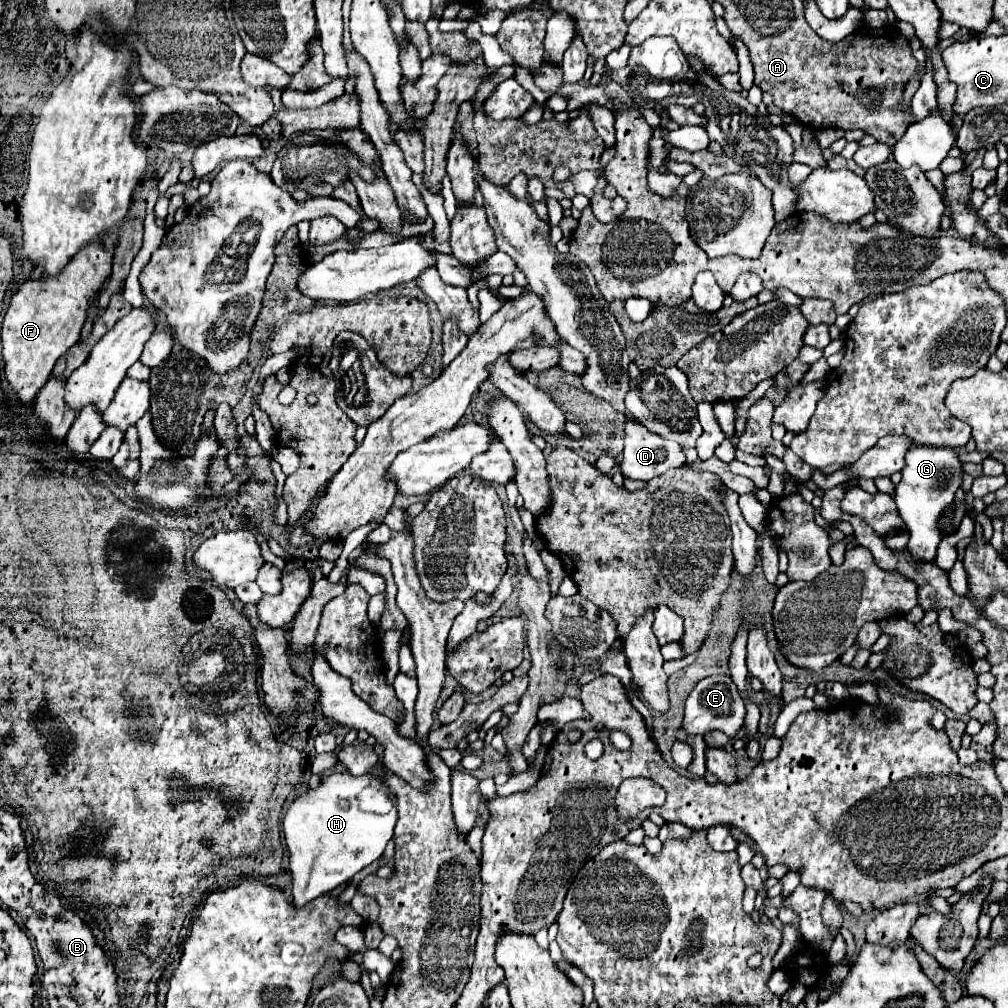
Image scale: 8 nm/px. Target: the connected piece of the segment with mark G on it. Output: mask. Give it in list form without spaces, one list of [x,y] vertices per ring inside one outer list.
[[[911,447],[905,457],[903,479],[895,487],[895,503],[901,519],[909,529],[909,553],[917,563],[931,563],[935,559],[941,533],[937,529],[937,519],[949,503],[953,503],[955,491],[961,487],[961,463],[957,453],[951,449],[929,449],[929,447]]]

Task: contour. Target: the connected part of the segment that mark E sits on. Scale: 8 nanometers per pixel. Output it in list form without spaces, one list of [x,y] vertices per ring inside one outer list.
[[[709,675],[701,679],[691,695],[685,701],[685,715],[683,715],[683,725],[681,729],[689,735],[703,735],[707,731],[719,729],[729,737],[735,737],[739,729],[743,727],[743,717],[745,717],[745,705],[741,701],[741,695],[731,681],[729,675]]]

